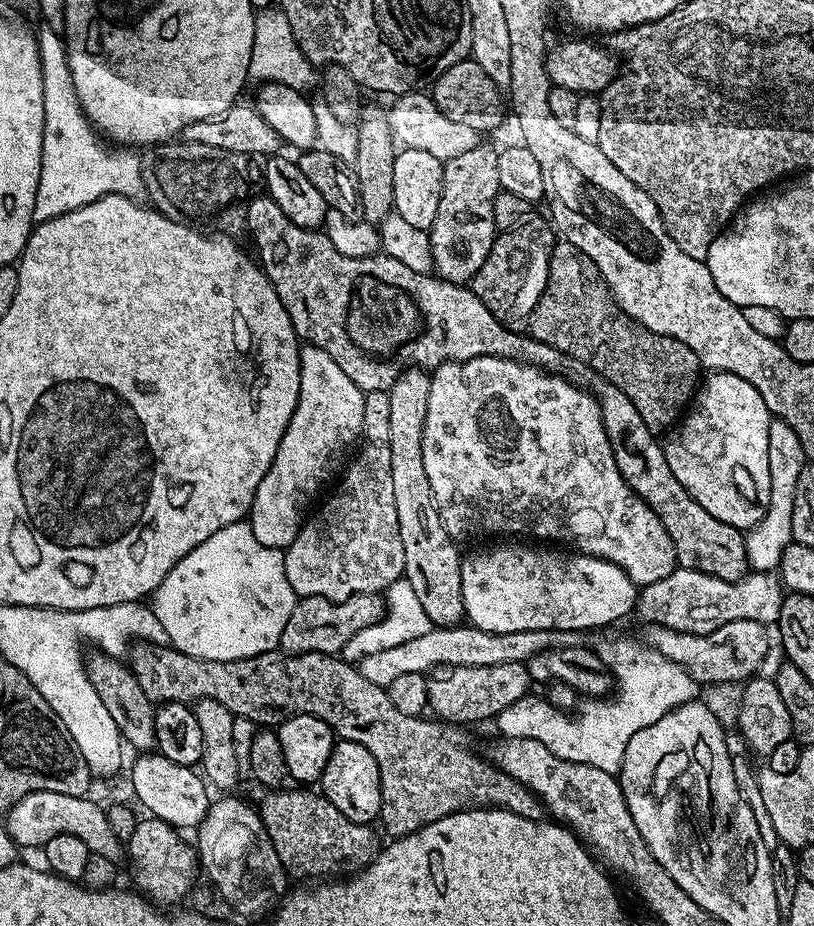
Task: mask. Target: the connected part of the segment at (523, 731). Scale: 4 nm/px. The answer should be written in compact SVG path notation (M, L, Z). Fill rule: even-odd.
M604 640L598 647L598 655L612 673L615 692L611 698L585 699L575 714L569 714L549 704L547 699L540 697L539 700L535 694L529 694L514 702L512 712L502 710L495 717L494 724L500 727L499 735L534 738L542 742L546 750L554 750L558 758L586 762L590 766L598 766L598 770L606 770L606 774L616 776L624 761L626 746L630 738L638 734L638 730L658 722L658 718L680 704L693 703L699 697L696 695L702 692L701 685L681 664L670 662L670 658L658 654L647 643Z

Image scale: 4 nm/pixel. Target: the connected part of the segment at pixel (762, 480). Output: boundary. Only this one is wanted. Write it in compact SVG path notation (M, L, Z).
M712 372L703 377L690 411L667 437L669 440L663 441L664 457L674 470L674 478L682 482L702 510L730 526L747 530L768 513L769 430L770 413L762 394L738 374Z

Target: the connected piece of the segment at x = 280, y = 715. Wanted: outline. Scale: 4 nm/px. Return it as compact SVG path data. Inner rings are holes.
M156 646L152 652L136 652L131 653L132 662L130 661L130 671L138 678L138 686L142 686L142 690L146 694L146 698L150 698L153 704L159 706L161 704L187 704L192 706L200 699L213 699L222 702L226 709L230 710L235 717L250 719L257 726L279 726L284 720L290 719L291 716L313 716L314 718L322 718L322 722L326 722L332 728L333 733L339 739L349 740L350 742L358 742L358 746L366 746L366 750L370 750L370 754L374 757L374 762L378 762L378 774L380 775L380 789L382 790L382 806L378 817L379 823L384 823L384 828L389 832L389 837L409 836L414 834L420 828L426 827L430 822L438 822L442 818L446 818L452 812L462 812L469 808L504 808L508 812L518 814L522 818L530 818L531 820L544 820L546 809L543 802L536 797L530 789L522 786L514 778L510 778L510 774L506 774L501 768L497 768L491 759L479 756L470 745L464 741L464 736L459 727L447 722L441 722L439 719L424 720L423 715L411 716L404 714L398 710L397 706L391 702L388 696L388 688L382 686L374 686L374 682L366 682L366 678L362 678L359 667L355 663L347 664L346 661L340 660L339 655L329 654L327 652L297 652L289 654L283 650L274 652L263 652L254 658L242 658L241 660L231 660L230 662L218 662L217 660L203 660L202 658L194 658L190 654L182 654L176 648L171 646Z

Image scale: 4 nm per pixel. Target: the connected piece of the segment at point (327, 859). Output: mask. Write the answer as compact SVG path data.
M288 786L283 790L272 790L261 804L258 804L260 821L266 826L266 834L270 834L270 842L274 842L274 850L278 850L278 858L289 877L300 882L320 882L325 878L347 878L362 871L380 853L382 840L376 837L372 824L350 822L338 806L334 806L319 791L309 790L304 786Z

